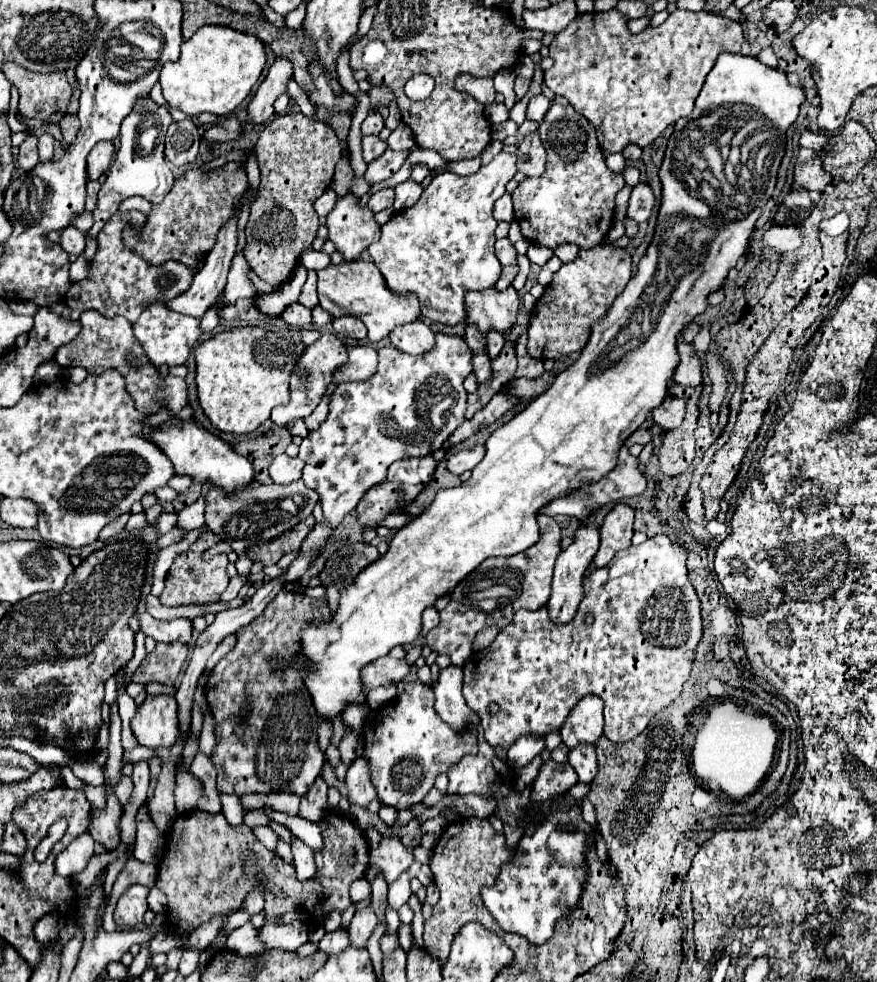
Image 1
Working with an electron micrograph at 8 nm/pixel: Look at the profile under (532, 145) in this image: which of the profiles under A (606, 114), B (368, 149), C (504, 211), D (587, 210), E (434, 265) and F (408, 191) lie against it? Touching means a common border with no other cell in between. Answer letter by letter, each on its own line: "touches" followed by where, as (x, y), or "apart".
A: apart
B: apart
C: apart
D: touches (545, 156)
E: touches (515, 162)
F: apart

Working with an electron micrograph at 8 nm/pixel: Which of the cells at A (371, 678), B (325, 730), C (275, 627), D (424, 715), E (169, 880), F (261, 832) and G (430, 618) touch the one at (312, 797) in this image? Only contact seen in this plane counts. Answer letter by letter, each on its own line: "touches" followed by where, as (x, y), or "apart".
A: apart
B: apart
C: touches (310, 785)
D: apart
E: touches (323, 816)
F: apart
G: apart

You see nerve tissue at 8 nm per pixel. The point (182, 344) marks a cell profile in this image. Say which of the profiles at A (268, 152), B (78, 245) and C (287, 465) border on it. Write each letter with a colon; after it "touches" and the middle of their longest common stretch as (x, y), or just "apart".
A: apart
B: apart
C: apart

